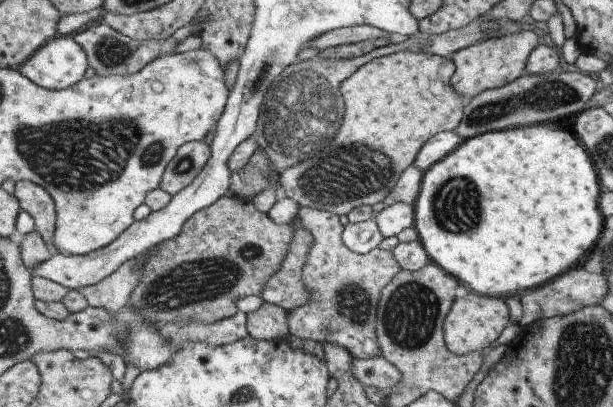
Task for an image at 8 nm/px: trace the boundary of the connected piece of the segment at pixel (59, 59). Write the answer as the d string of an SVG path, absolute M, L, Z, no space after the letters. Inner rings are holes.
M57 35L37 50L20 70L36 84L60 90L82 81L90 66L87 52L74 36Z

